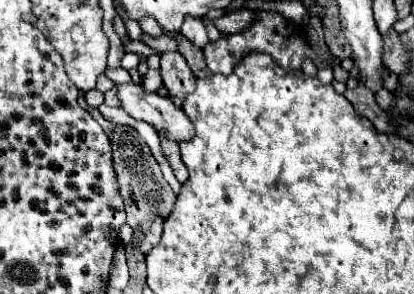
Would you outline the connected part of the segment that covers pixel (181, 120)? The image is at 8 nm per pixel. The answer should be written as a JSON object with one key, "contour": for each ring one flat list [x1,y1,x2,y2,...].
{"contour":[[133,82,115,86,121,108,135,120,149,122,157,132,165,132,175,142,185,142,195,136,195,128,189,116,181,108,175,108,169,98,163,98,159,94,147,94,143,92,141,84]]}

